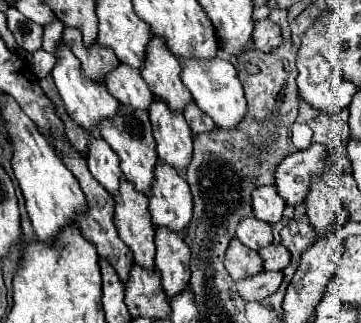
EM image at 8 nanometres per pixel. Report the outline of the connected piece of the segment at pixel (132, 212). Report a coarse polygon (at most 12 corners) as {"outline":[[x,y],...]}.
{"outline":[[120,183],[114,223],[134,263],[154,269],[148,197]]}

